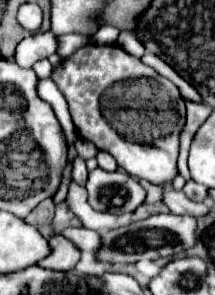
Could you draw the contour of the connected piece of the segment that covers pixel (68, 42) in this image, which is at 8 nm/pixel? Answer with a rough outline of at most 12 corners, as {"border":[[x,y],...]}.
{"border":[[77,35],[59,37],[59,55],[71,57],[89,41],[89,37]]}

